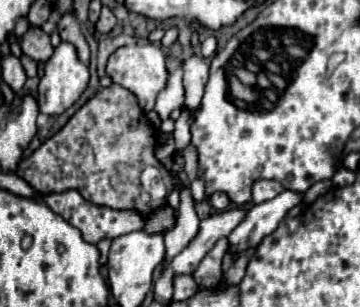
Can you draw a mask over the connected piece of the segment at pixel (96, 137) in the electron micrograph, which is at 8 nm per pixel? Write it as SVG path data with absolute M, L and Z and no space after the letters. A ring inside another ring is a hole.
M112 84L108 88L102 88L98 94L94 94L68 122L66 126L56 132L52 138L48 138L32 156L24 158L16 170L18 176L22 176L34 190L38 190L40 194L54 194L54 192L66 192L70 190L72 186L90 202L98 204L98 206L108 206L108 208L116 208L116 210L128 210L128 208L134 208L138 210L142 216L148 216L150 212L154 212L156 208L160 208L158 202L152 202L152 198L142 190L140 186L140 174L146 166L156 166L164 172L164 176L168 178L170 182L170 188L172 184L178 186L178 176L174 172L174 178L172 174L168 174L162 164L156 160L156 130L154 126L150 124L150 120L146 118L144 110L138 106L138 100L132 92L128 92L126 88L118 86L118 84ZM132 188L140 188L138 196L134 198L134 204L132 204Z

